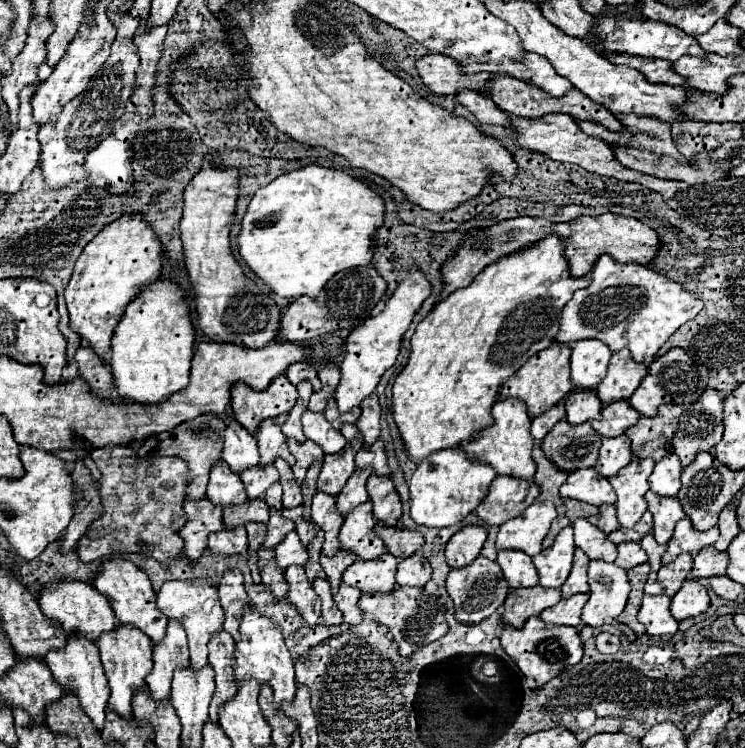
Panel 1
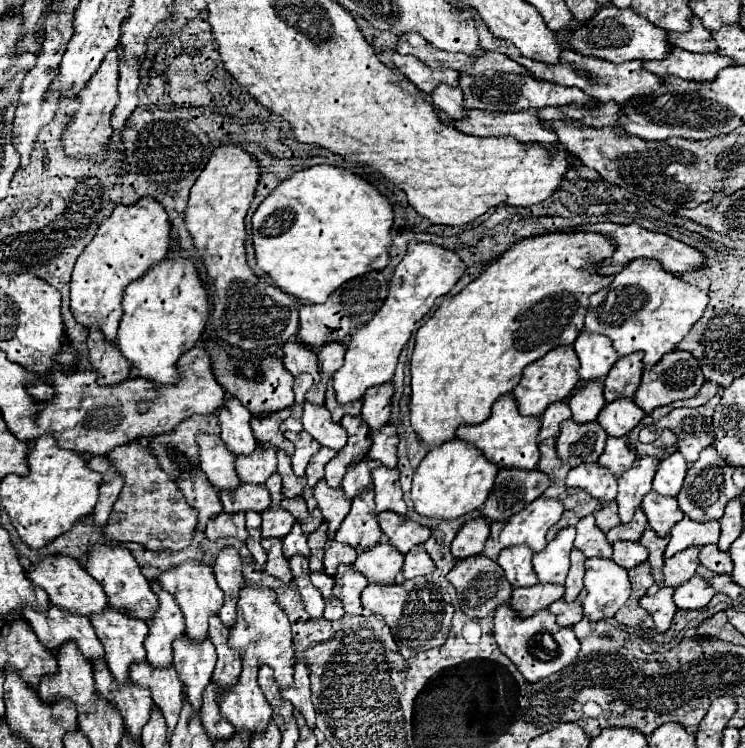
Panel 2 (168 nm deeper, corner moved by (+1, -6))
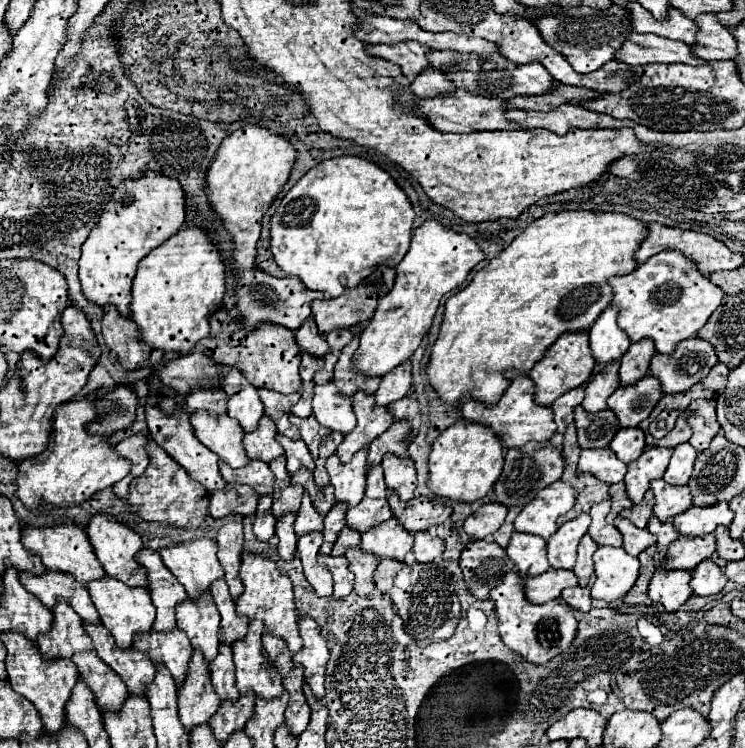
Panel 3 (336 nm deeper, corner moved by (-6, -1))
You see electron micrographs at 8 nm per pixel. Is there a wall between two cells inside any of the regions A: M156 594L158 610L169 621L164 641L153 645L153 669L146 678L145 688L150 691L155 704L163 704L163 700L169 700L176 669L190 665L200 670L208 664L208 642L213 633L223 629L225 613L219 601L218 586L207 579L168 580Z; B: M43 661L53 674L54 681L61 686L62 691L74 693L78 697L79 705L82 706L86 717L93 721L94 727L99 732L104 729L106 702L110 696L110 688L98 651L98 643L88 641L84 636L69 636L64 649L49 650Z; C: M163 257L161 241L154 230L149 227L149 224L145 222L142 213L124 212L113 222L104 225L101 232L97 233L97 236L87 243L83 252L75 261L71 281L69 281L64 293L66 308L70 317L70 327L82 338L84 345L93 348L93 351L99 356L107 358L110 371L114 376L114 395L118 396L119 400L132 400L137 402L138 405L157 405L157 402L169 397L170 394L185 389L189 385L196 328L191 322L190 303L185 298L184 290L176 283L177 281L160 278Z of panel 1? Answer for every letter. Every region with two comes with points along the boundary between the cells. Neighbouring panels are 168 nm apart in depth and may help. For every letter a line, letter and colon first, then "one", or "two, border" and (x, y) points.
A: two, border (169, 620), (177, 620), (185, 632), (190, 664)
B: one
C: two, border (159, 278), (148, 282), (126, 306), (112, 333), (106, 357)

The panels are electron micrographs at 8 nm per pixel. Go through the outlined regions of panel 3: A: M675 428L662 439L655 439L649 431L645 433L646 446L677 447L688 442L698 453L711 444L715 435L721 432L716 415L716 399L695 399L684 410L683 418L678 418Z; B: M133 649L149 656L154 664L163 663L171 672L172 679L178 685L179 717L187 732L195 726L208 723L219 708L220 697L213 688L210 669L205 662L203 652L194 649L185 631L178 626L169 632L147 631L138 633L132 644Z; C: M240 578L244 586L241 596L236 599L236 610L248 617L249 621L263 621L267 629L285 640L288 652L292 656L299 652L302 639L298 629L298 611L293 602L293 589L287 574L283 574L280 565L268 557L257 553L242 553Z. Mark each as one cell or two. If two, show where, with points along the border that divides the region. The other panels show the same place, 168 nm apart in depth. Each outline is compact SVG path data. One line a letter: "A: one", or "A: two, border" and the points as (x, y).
A: two, border (682, 418), (687, 422), (691, 430), (688, 441)
B: two, border (194, 650), (190, 655), (184, 678), (179, 687)
C: one

